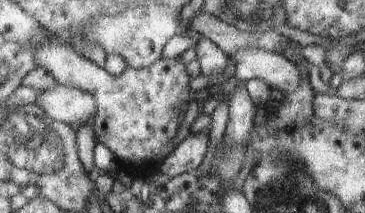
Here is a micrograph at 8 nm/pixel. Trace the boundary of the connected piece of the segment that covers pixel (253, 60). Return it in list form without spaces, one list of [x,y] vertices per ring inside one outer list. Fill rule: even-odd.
[[[245,47],[233,53],[230,58],[236,64],[234,75],[242,82],[262,79],[273,91],[285,94],[291,94],[299,88],[299,69],[282,53]]]

